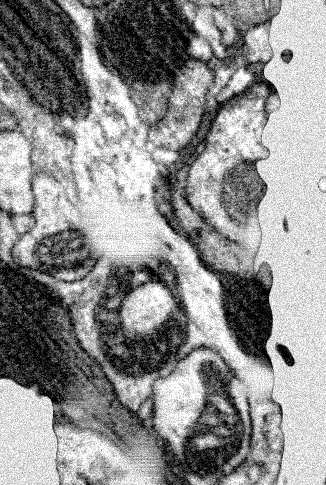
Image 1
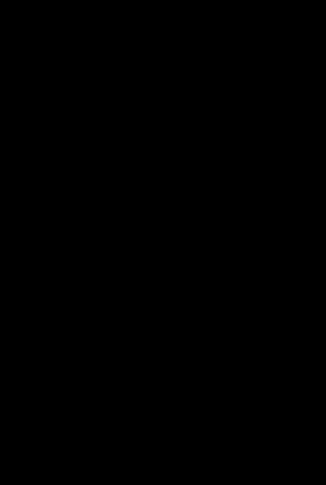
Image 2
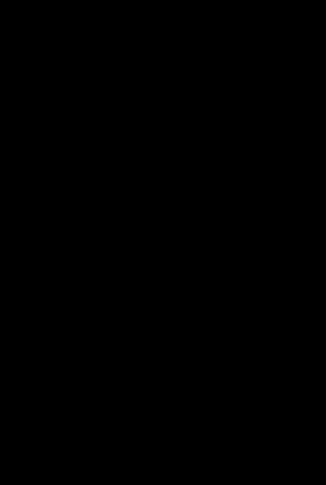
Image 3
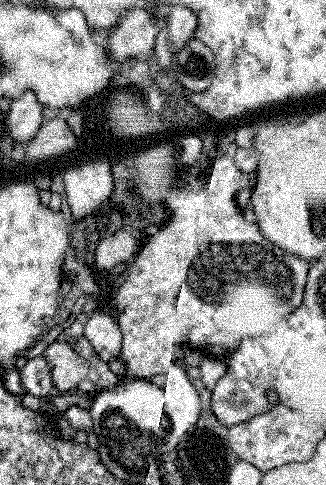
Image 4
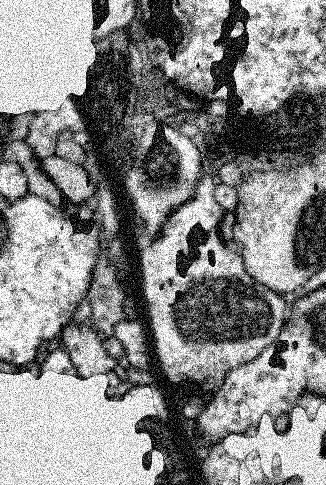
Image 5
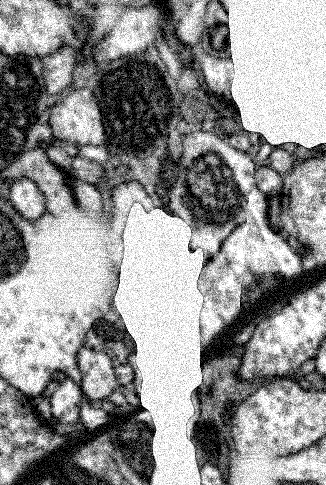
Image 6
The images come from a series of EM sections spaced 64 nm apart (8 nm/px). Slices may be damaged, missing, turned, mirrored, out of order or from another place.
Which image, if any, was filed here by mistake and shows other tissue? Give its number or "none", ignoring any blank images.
1

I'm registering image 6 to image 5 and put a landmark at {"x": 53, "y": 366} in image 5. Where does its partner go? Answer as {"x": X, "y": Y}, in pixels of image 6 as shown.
{"x": 65, "y": 392}

